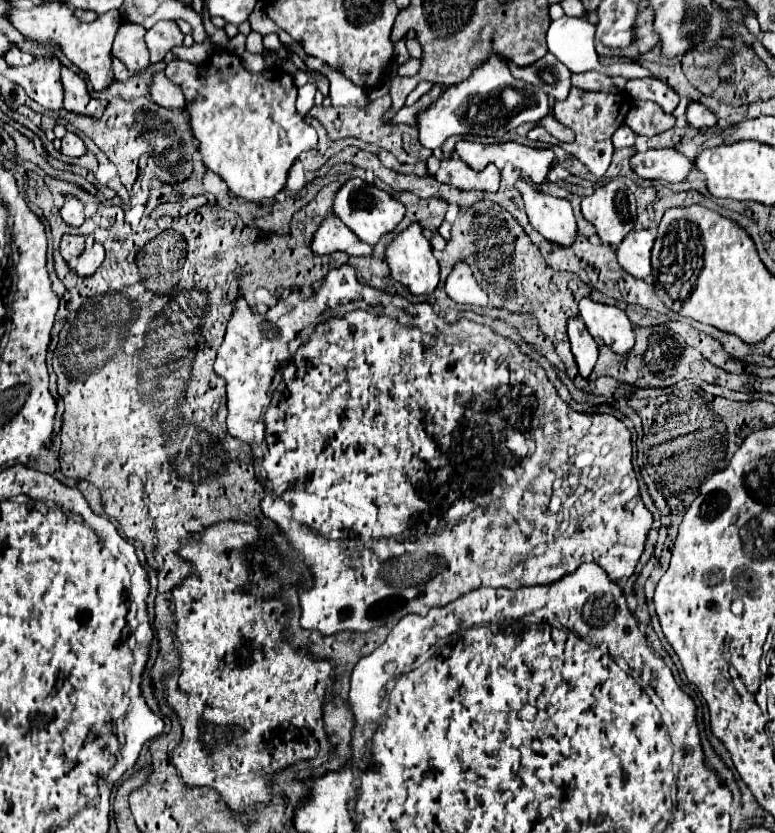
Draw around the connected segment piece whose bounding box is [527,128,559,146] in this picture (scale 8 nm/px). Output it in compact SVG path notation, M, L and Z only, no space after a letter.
M531 128L529 130L529 134L527 134L527 138L529 140L541 140L541 142L549 142L549 144L557 144L559 146L559 142L557 142L557 138L553 138L545 128Z

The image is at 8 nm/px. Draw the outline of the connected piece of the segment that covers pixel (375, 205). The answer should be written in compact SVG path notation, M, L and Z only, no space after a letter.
M349 178L335 194L333 198L333 214L343 220L343 224L347 228L351 228L361 242L367 244L375 244L379 240L379 236L383 236L385 232L391 232L403 218L405 214L405 206L393 198L391 194L387 194L385 190L361 180L361 178Z

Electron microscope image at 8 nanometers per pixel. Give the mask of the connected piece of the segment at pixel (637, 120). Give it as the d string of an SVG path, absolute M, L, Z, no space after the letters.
M635 102L625 124L641 136L655 136L673 126L673 116L665 114L655 102Z

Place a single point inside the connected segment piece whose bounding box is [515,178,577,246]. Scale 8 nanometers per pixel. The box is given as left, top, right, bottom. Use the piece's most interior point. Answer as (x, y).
(553, 217)

